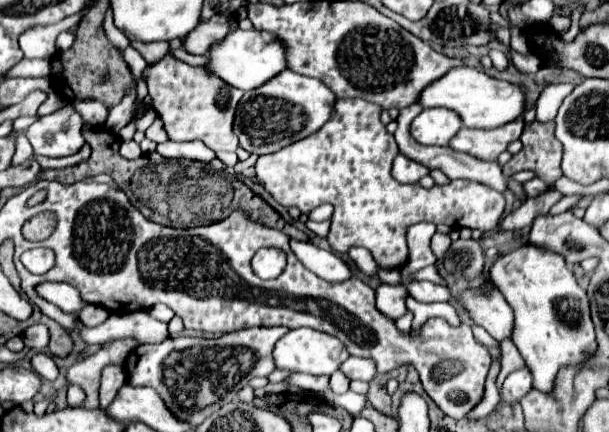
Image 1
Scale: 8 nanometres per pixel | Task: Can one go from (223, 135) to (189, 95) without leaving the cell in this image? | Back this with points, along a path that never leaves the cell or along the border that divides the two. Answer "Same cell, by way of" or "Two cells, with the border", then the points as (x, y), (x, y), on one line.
Same cell, by way of (199, 115)

